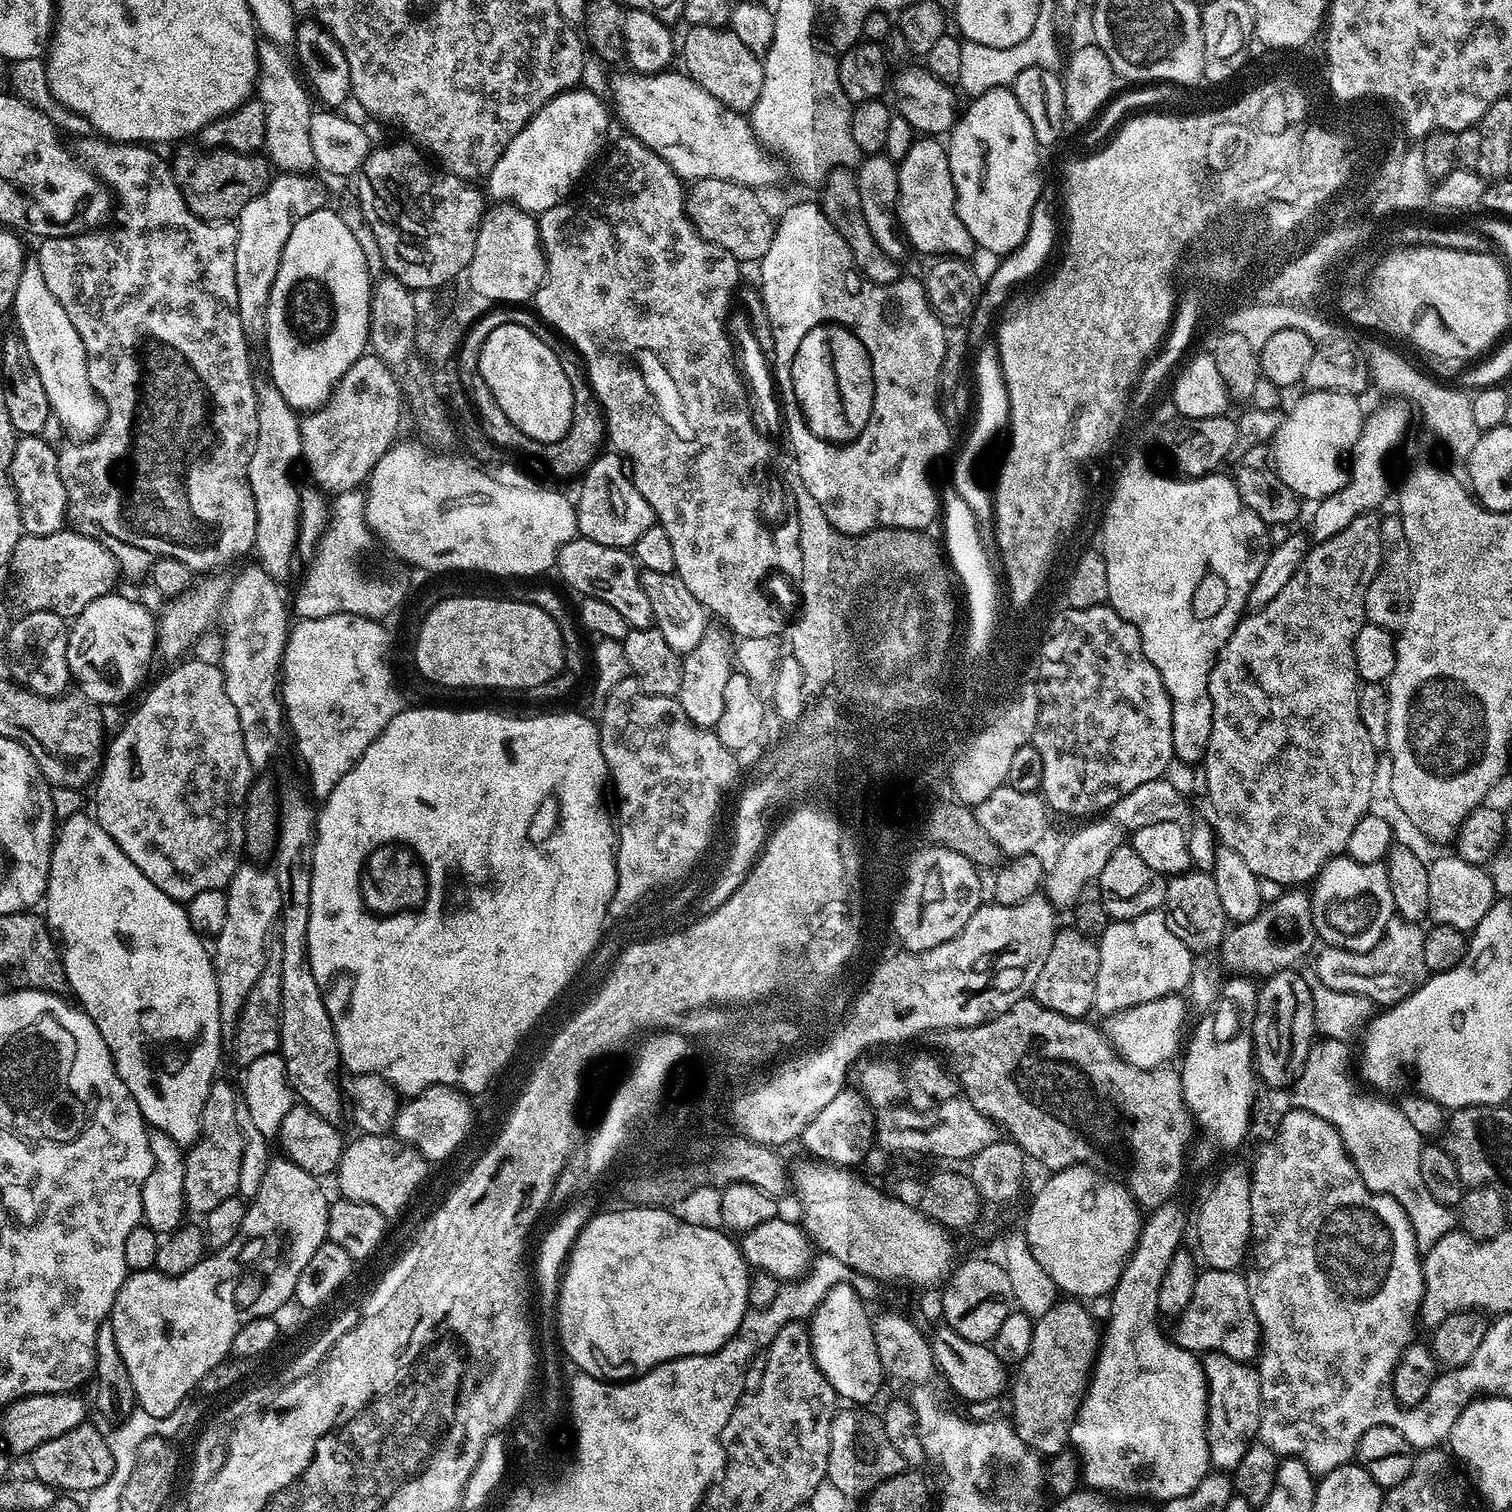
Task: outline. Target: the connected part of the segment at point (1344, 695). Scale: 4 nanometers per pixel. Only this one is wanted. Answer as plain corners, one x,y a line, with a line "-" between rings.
1367,512
1346,530
1338,530
1334,538
1313,543
1304,555
1304,561
1294,570
1294,578
1282,586
1278,598
1274,598
1264,608
1249,611
1239,622
1230,638
1222,646
1220,655
1208,679
1208,693
1212,699
1212,729
1208,749
1204,751
1202,769
1204,768
1204,784
1208,787
1208,800
1212,803
1212,812
1216,815
1214,827
1221,845
1246,861
1246,866
1254,870
1260,878
1271,878
1274,882
1285,886
1304,886
1315,881
1320,871
1328,865
1328,861
1341,855
1350,842
1350,833
1363,816
1369,815
1368,807
1376,784
1376,756
1378,749
1370,742
1370,734
1366,734
1366,726
1362,726
1362,718
1358,714
1358,698
1362,681
1356,673
1354,646
1358,630
1366,623
1364,618
1364,599
1370,582
1376,576
1382,554
1381,517
1376,512

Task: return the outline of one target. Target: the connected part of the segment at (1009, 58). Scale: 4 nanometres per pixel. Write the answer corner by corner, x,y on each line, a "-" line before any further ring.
1048,16
1041,19
1034,31
1020,44
1015,44
1012,48
991,48
982,46
978,42
964,40
962,43
962,74
958,85
959,91
965,92
965,97
971,98
981,96
986,90
991,88
1002,88
1010,86
1022,74
1022,70
1031,68
1055,69
1056,63
1061,63
1062,52
1056,49
1056,36
1053,32
1054,24

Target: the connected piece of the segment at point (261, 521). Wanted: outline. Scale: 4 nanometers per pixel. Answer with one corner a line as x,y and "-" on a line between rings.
267,377
255,379
255,396
258,402
258,437
247,466
247,480
250,482
251,493
254,494
255,508
253,551
260,568
266,570
266,574
273,576
276,581
284,582
292,568
292,556
296,552
296,523
300,517
300,495
288,471
295,460
297,463
301,459
301,417

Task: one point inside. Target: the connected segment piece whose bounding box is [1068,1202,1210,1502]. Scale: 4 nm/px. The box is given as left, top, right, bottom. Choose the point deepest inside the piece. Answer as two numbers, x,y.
1140,1431

